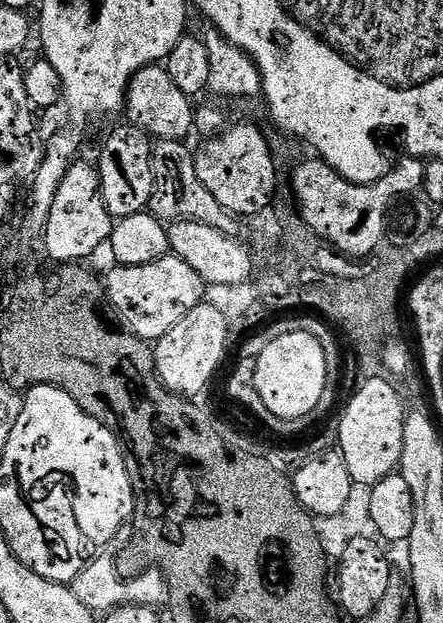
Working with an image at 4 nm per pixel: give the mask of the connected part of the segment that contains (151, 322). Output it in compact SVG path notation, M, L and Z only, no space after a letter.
M169 256L141 266L116 264L113 267L108 282L106 278L107 301L124 317L123 325L149 344L156 344L159 338L167 339L171 330L205 301L206 283L181 258Z

